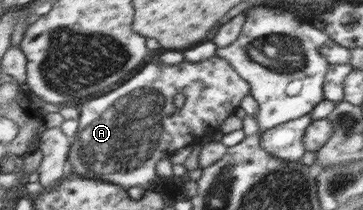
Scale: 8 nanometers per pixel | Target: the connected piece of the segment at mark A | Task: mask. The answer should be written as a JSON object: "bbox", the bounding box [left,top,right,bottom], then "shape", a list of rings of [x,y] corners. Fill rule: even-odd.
{"bbox":[69,56,250,192],"shape":[[[211,56],[201,62],[183,60],[173,66],[161,62],[151,62],[131,78],[131,82],[123,83],[121,88],[108,91],[85,101],[78,109],[80,111],[80,126],[78,136],[73,138],[73,148],[69,155],[71,174],[77,174],[85,179],[100,179],[121,186],[124,190],[140,187],[145,192],[151,191],[158,183],[157,164],[163,158],[169,158],[177,150],[187,148],[199,142],[202,136],[217,130],[217,126],[239,106],[241,98],[247,96],[250,83],[234,70],[227,60],[219,56]],[[177,93],[185,95],[183,108],[175,107]]]}

